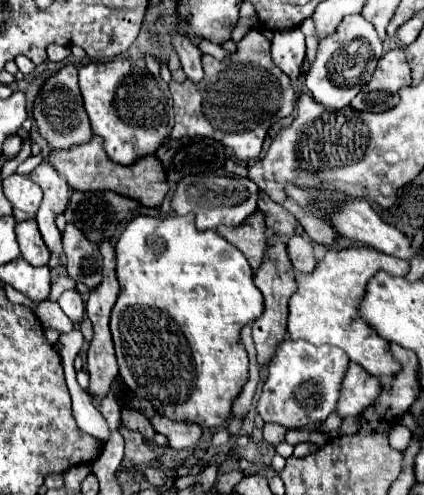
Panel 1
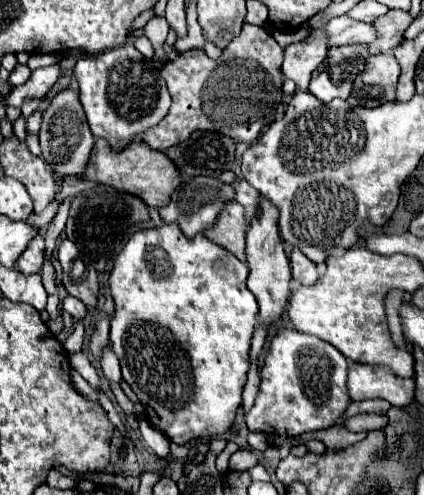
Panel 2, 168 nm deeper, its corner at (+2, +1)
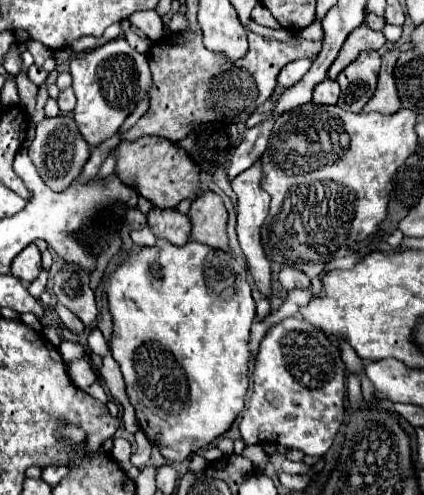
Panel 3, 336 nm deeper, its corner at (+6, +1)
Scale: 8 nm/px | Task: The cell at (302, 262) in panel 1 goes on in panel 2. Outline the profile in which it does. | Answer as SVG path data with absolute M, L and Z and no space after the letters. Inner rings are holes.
M292 250L290 254L290 266L292 266L292 278L298 284L312 286L318 280L318 268L314 262L310 262L300 250Z

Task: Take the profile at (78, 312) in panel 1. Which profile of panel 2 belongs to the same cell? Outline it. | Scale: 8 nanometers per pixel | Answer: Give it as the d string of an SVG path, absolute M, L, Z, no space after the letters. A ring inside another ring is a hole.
M68 296L62 300L64 304L64 310L76 320L76 322L82 322L84 316L86 316L86 306L82 306L82 302L78 302L74 296Z

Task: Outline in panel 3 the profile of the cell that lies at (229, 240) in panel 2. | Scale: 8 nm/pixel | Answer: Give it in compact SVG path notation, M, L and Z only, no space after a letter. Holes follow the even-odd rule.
M206 192L204 196L196 198L196 202L192 202L188 210L188 216L192 220L192 234L190 234L192 240L224 252L230 250L226 236L228 212L224 208L222 198L216 192Z

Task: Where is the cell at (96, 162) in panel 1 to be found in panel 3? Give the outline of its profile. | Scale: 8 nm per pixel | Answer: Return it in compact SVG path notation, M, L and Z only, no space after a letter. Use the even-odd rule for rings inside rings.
M146 136L136 142L124 140L110 154L118 160L114 174L124 184L132 186L138 194L142 194L146 200L150 200L156 208L174 208L180 200L192 198L200 186L198 166L190 162L184 150L180 150L176 144L166 142L164 138Z

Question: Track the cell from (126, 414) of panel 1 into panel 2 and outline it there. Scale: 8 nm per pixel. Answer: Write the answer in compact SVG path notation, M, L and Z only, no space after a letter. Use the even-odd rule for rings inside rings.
M142 420L140 422L140 434L142 434L144 442L154 450L160 460L166 460L168 458L168 454L170 453L168 446L170 446L170 442L168 442L166 436L162 436L162 432L150 428L150 424L146 420Z

